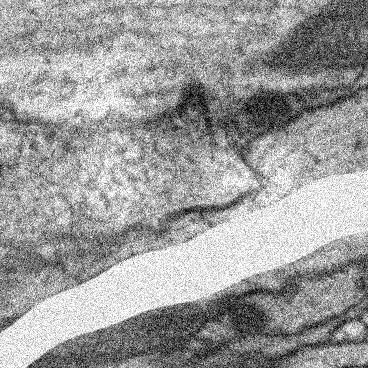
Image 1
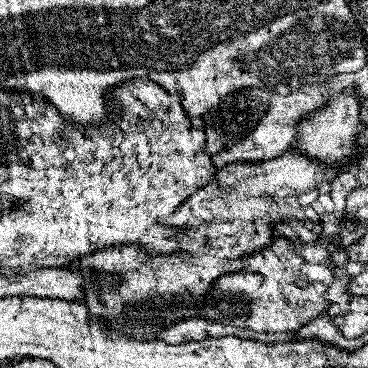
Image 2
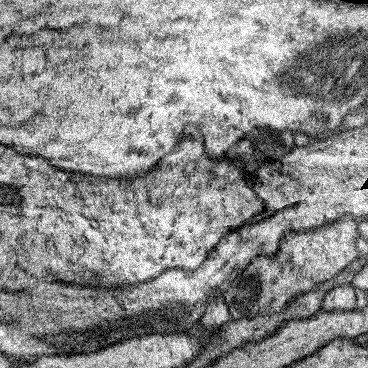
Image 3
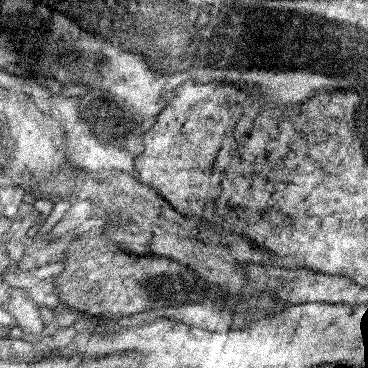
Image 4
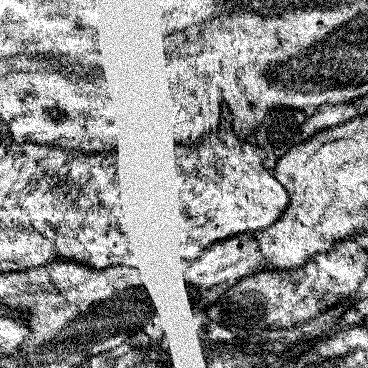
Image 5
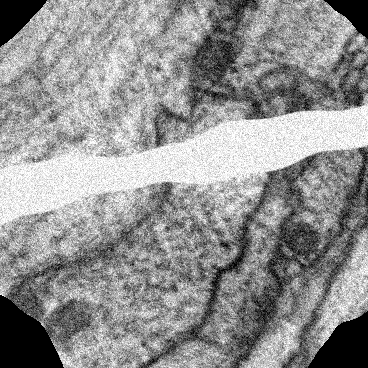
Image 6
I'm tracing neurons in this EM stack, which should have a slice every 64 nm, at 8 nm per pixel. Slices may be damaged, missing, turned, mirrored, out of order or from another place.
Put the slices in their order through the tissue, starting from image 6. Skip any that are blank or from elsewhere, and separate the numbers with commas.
6, 3, 1, 5, 2, 4

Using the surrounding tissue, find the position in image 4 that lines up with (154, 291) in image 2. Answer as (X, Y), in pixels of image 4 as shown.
(225, 282)

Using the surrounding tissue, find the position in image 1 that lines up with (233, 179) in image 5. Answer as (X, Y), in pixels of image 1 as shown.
(190, 154)

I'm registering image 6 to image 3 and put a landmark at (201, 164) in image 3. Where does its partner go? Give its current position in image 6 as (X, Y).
(181, 127)

